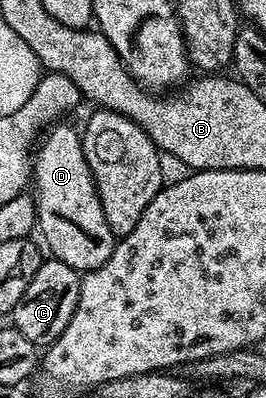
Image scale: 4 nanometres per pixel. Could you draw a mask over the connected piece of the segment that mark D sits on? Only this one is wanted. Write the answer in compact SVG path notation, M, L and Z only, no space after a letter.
M64 121L57 122L49 130L53 131L39 140L32 159L30 179L34 187L36 183L34 198L38 231L44 234L52 250L49 252L75 271L87 273L104 264L116 248L118 239L110 225L106 225L106 213L102 213L96 182L86 165L81 132L66 124Z

